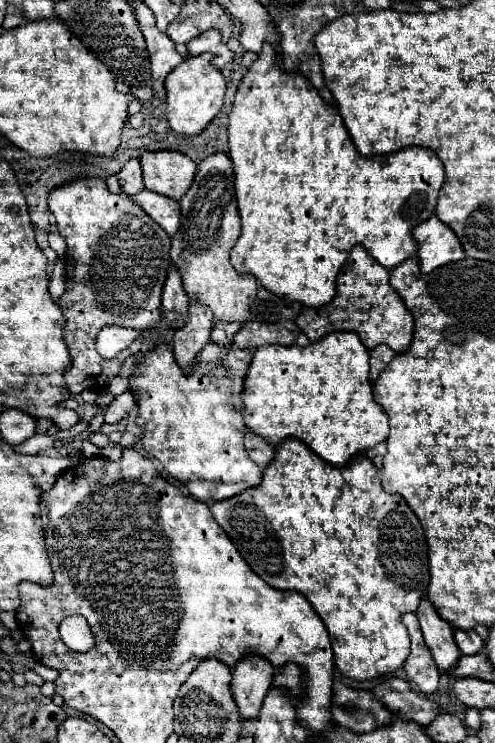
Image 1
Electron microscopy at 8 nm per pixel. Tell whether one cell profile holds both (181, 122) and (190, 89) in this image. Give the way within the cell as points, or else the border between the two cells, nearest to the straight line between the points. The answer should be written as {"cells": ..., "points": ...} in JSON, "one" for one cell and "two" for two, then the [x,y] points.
{"cells":"one","points":[[180,105]]}

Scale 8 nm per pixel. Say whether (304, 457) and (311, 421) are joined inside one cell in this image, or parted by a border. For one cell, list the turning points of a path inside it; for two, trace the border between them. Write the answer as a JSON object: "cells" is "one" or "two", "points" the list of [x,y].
{"cells":"two","points":[[275,445],[288,438],[297,438],[304,442],[308,448],[311,448],[312,452],[318,454],[320,458],[329,462],[332,466],[343,466]]}

